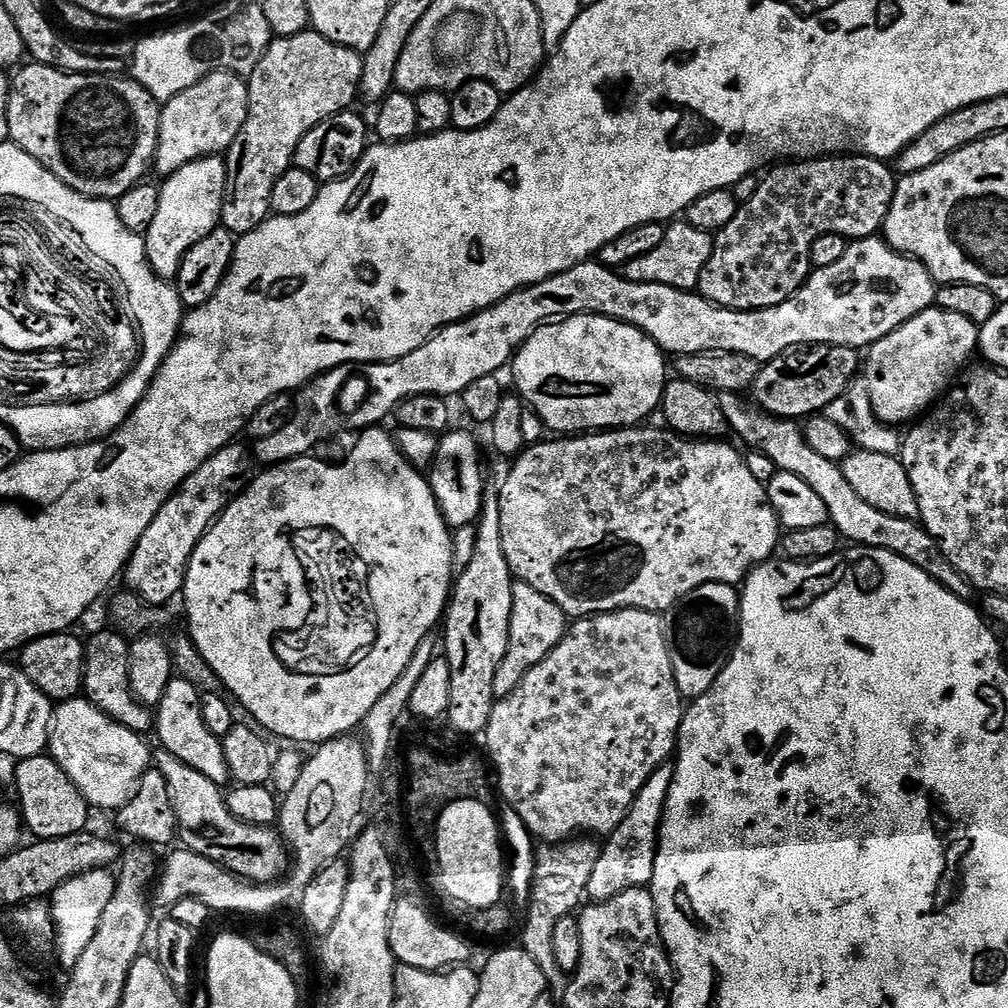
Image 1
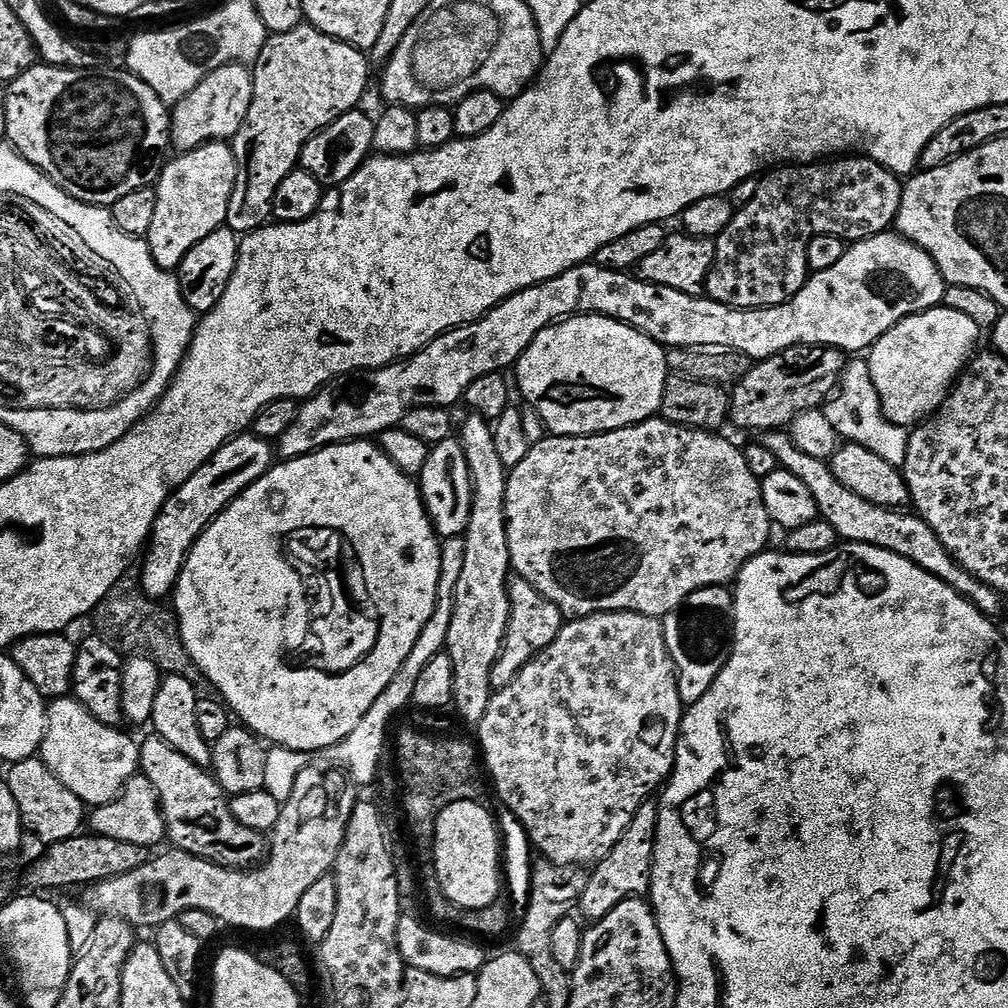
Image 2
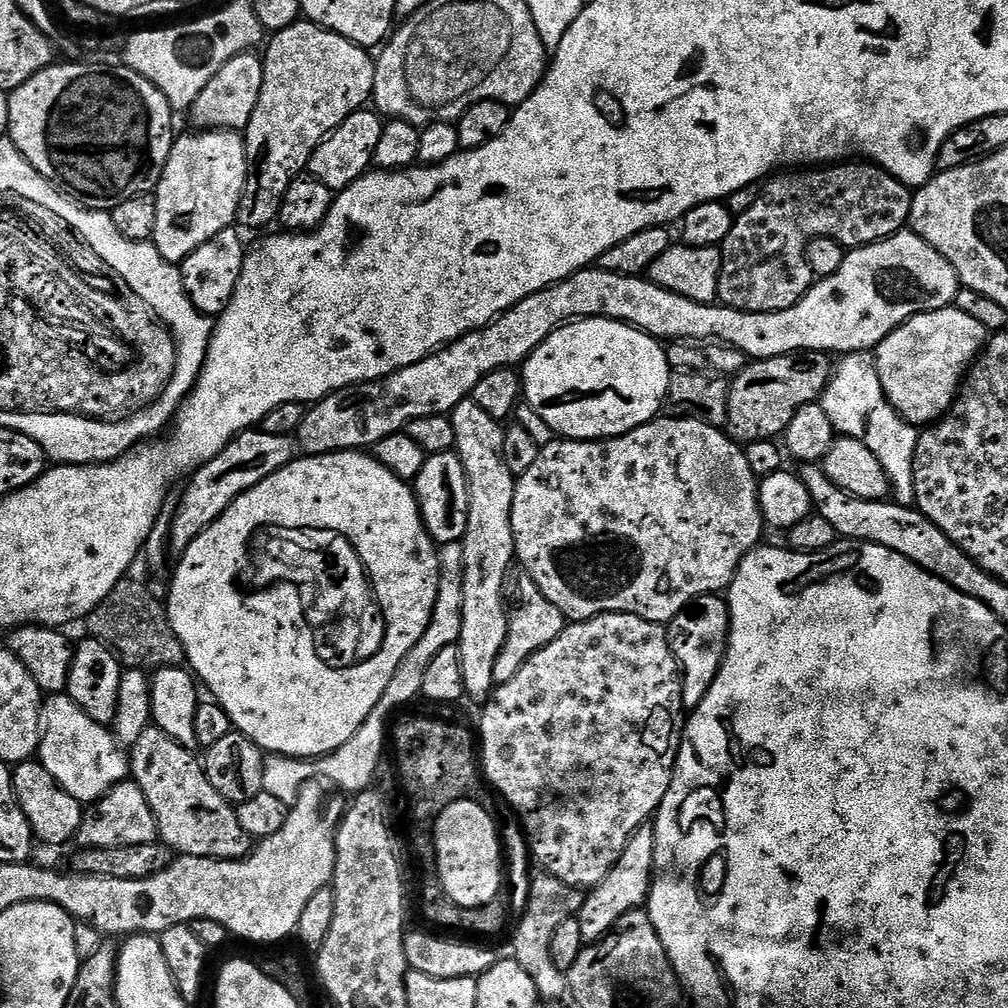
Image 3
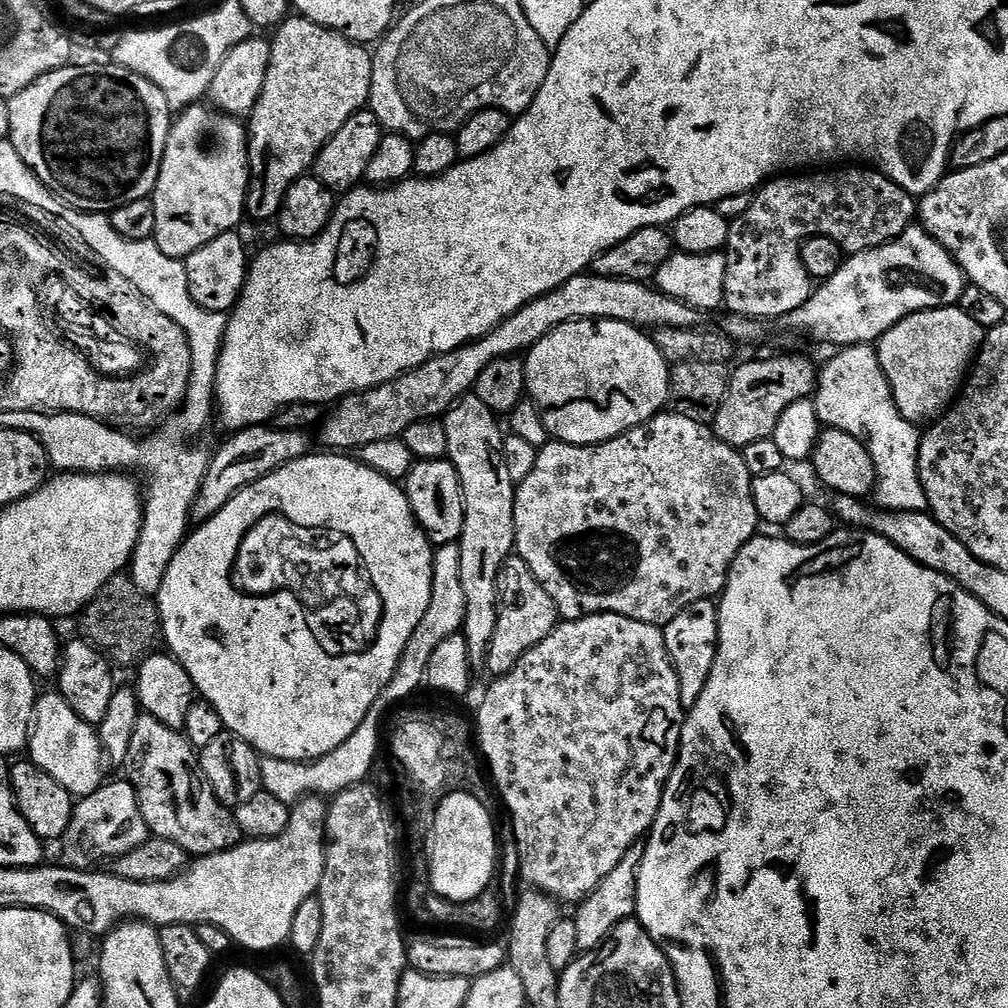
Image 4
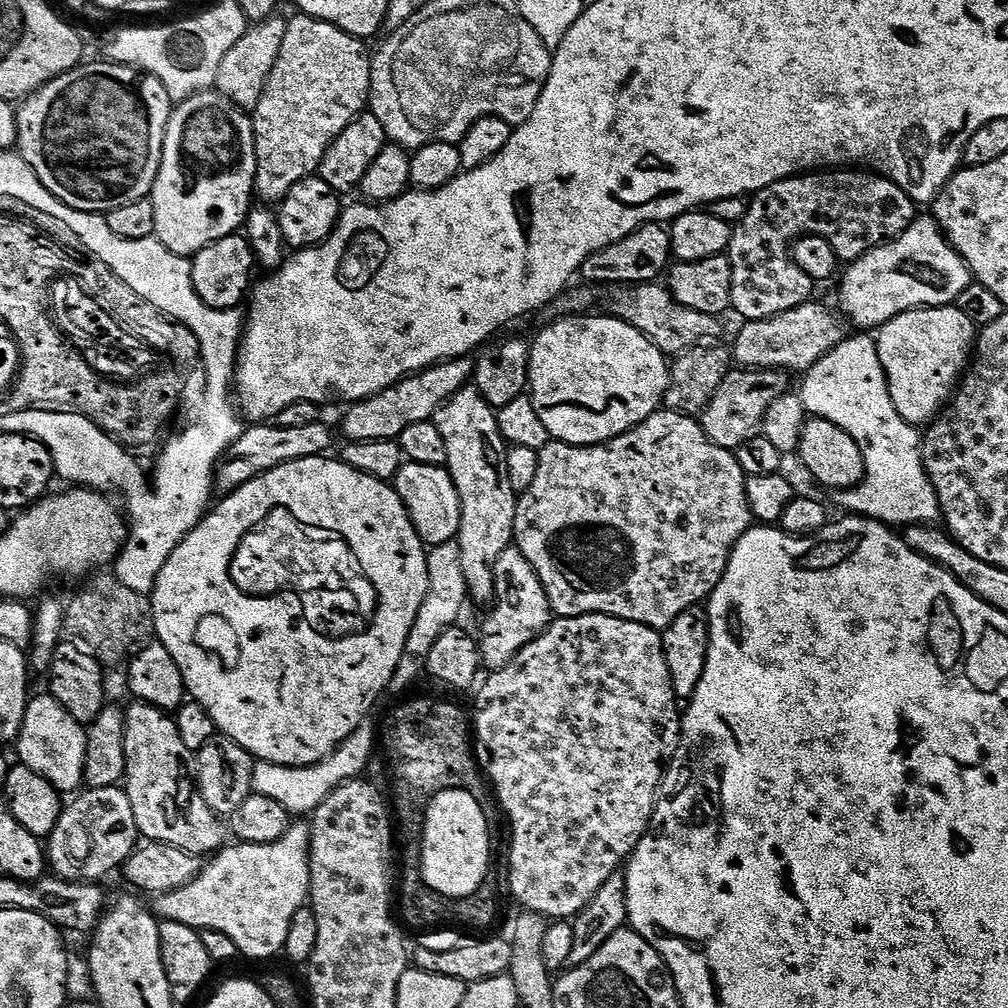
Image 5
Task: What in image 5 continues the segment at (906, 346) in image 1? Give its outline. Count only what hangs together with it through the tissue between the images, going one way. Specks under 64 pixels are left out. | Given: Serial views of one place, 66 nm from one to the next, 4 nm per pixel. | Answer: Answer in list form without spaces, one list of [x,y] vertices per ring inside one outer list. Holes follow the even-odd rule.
[[[955,306],[915,308],[912,312],[904,312],[901,316],[896,316],[879,329],[875,342],[880,361],[884,373],[888,375],[888,385],[898,414],[902,414],[907,424],[928,426],[941,415],[942,409],[953,399],[969,367],[977,335],[977,325],[972,324],[970,318],[966,318],[966,314],[962,314],[962,310]]]

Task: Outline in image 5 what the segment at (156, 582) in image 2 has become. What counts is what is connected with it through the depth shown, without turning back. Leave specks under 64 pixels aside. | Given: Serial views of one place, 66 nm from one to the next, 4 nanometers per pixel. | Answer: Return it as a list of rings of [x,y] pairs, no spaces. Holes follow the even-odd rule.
[[[260,422],[247,427],[236,444],[220,460],[215,471],[215,491],[227,494],[238,490],[263,472],[274,470],[286,462],[331,453],[332,432],[326,424],[321,422],[314,426],[287,427],[278,426],[275,422]]]

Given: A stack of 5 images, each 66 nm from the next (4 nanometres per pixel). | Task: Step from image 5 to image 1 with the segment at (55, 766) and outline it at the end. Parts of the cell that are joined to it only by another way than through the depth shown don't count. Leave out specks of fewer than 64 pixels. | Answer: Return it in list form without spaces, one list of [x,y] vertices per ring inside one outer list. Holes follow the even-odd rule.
[[[87,698],[65,700],[55,705],[52,714],[52,733],[48,736],[47,751],[66,770],[70,782],[88,800],[93,809],[118,810],[132,797],[137,784],[153,763],[148,744],[141,733],[118,726],[114,718],[102,714]]]

